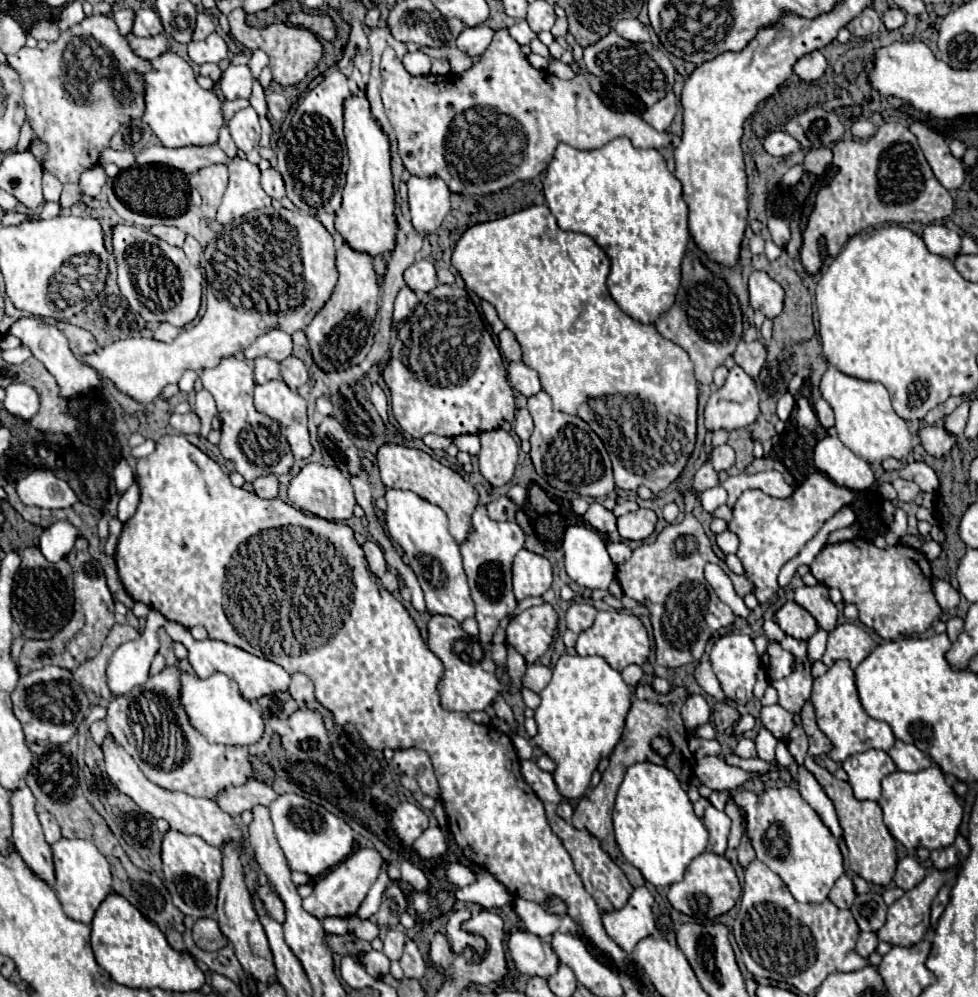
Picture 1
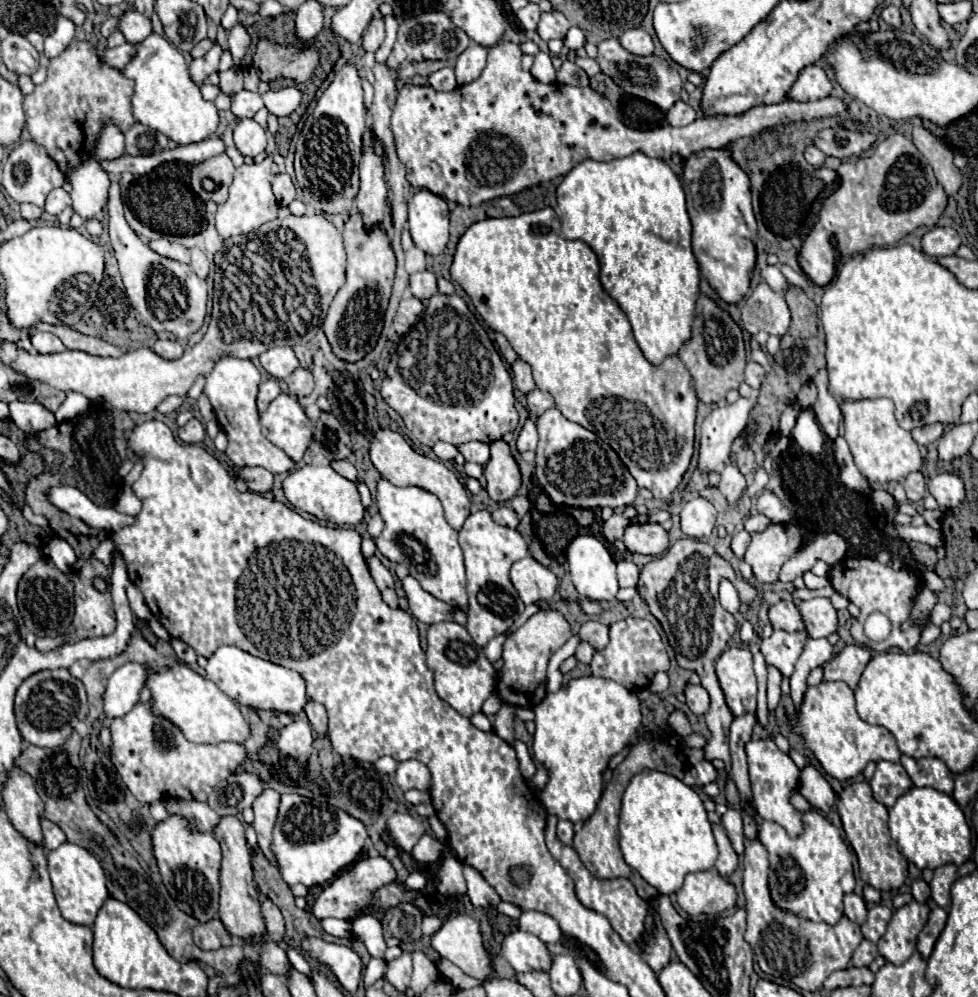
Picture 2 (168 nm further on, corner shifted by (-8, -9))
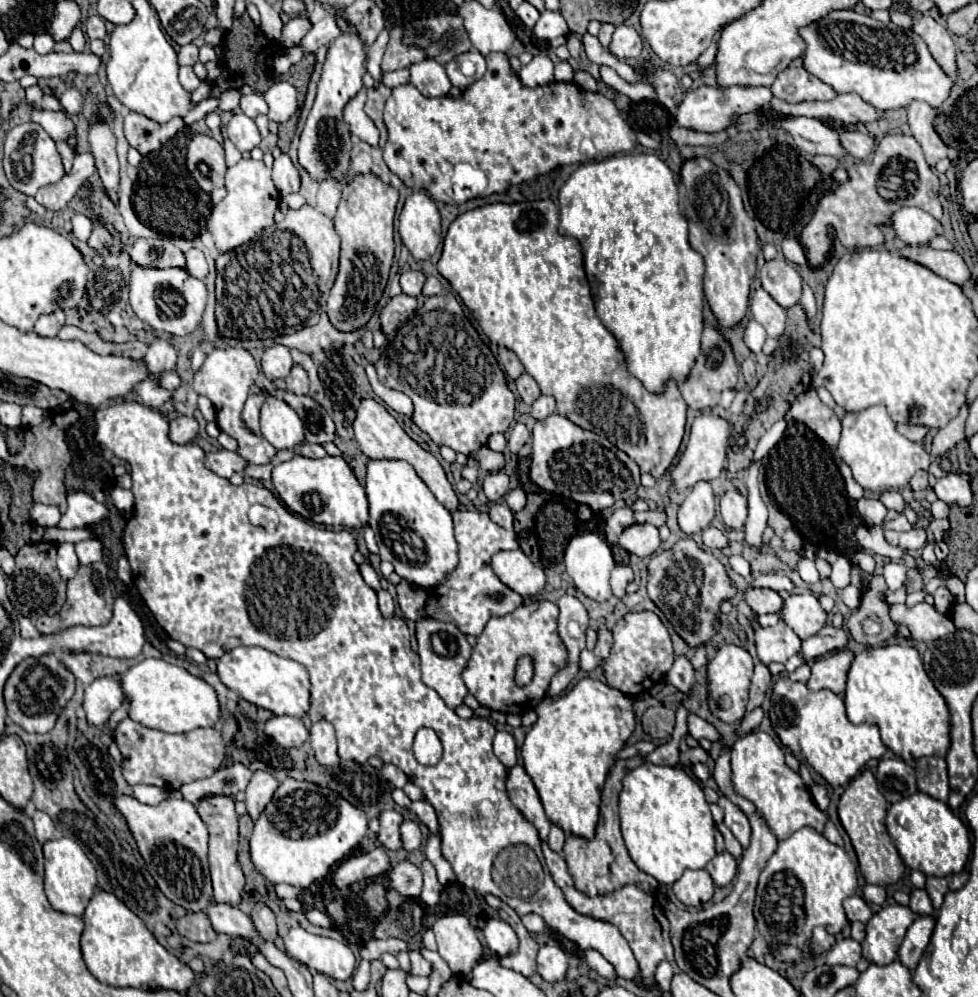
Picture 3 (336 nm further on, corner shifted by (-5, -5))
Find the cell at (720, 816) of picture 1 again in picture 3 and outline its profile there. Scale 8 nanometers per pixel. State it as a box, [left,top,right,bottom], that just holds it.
[705,850,737,886]

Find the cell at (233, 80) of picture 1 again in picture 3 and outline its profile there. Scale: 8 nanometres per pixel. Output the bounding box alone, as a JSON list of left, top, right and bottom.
[241,94,267,118]

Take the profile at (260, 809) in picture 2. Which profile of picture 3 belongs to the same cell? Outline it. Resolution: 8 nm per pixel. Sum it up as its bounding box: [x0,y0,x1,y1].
[245,770,279,820]

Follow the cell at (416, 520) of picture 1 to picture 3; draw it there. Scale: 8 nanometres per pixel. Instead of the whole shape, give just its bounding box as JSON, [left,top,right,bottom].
[365,460,459,588]

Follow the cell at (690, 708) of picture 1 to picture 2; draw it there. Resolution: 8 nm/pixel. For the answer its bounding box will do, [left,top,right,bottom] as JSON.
[684,684,710,714]

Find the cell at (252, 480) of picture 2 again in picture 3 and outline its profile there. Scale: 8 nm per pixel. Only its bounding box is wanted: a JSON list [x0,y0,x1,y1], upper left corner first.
[207,450,247,478]

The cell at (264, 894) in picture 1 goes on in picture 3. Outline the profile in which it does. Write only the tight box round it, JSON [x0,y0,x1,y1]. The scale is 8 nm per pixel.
[251,902,277,942]

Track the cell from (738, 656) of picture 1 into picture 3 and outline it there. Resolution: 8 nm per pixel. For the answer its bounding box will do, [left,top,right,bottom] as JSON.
[707,644,753,722]

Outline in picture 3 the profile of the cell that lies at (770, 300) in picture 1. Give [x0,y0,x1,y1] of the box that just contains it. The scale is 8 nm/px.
[749,288,787,338]

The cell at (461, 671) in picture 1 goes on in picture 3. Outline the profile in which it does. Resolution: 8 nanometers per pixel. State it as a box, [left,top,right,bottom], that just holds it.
[417,618,473,708]

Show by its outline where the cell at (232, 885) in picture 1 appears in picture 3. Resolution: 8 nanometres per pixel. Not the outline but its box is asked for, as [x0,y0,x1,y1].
[197,796,245,906]

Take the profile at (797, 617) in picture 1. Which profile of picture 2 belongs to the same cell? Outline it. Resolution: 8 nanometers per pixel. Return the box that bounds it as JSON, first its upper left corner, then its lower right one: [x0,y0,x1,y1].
[768,600,804,632]

